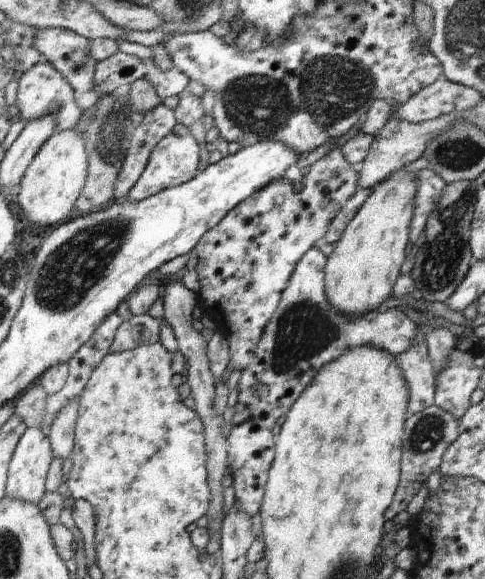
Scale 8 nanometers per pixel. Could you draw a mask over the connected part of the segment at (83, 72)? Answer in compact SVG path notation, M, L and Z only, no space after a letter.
M53 27L53 29L39 29L37 39L35 39L35 47L39 49L39 55L47 57L55 69L65 73L65 77L69 79L69 83L73 85L75 91L87 93L87 91L95 89L95 85L97 85L95 75L97 75L99 61L95 57L91 57L91 39L79 35L71 29Z

